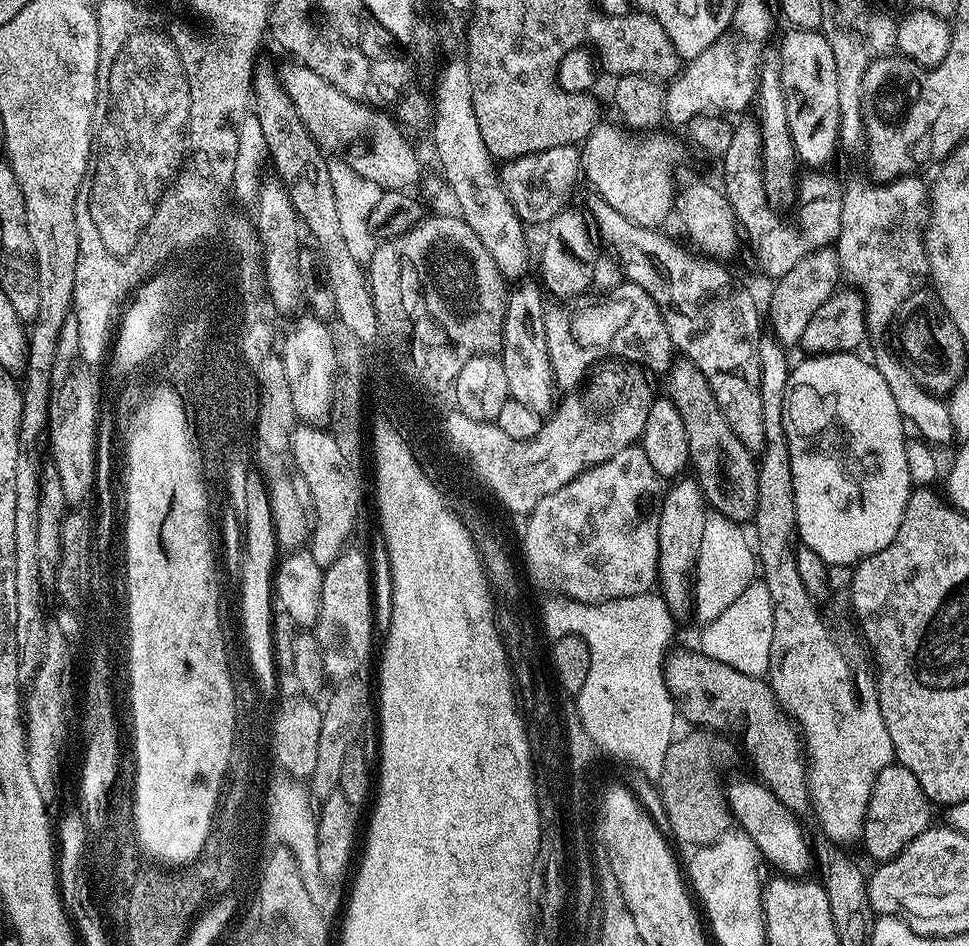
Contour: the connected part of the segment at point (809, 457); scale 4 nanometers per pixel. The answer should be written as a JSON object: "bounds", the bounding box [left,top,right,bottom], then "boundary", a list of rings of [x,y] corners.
{"bounds":[784,352,914,566],"boundary":[[[825,352],[812,354],[800,365],[793,367],[788,373],[788,397],[784,403],[784,429],[790,446],[790,470],[794,474],[794,506],[796,507],[795,535],[799,543],[805,544],[822,558],[826,565],[841,564],[855,566],[865,556],[878,554],[878,550],[886,550],[890,542],[894,542],[894,534],[898,534],[898,526],[902,526],[902,514],[912,497],[914,485],[906,460],[906,421],[898,410],[898,402],[894,402],[894,394],[890,394],[890,386],[886,386],[886,378],[876,368],[875,363],[866,361],[856,352]]]}

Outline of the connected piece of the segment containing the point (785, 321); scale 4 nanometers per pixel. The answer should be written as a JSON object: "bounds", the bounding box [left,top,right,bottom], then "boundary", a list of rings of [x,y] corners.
{"bounds":[772,246,842,345],"boundary":[[[825,246],[800,256],[798,266],[794,266],[794,270],[775,281],[776,289],[772,292],[772,330],[781,344],[799,345],[810,318],[814,318],[814,310],[818,310],[818,306],[822,306],[822,302],[826,302],[826,298],[830,298],[837,291],[841,283],[839,280],[842,280],[840,258],[835,247]]]}

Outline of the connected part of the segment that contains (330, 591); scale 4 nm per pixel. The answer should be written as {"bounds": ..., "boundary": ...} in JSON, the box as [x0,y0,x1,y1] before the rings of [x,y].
{"bounds":[314,547,372,682],"boundary":[[[349,547],[341,552],[336,561],[324,569],[322,590],[320,591],[320,616],[314,625],[320,649],[324,674],[329,681],[348,682],[355,672],[368,660],[372,652],[372,576],[368,573],[368,560],[358,549]]]}

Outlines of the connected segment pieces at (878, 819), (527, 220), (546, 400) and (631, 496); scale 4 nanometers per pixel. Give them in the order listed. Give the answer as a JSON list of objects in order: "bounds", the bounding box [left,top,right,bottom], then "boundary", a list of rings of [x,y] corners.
[{"bounds":[862,762,931,861],"boundary":[[[895,762],[886,765],[877,774],[874,788],[870,790],[862,829],[864,848],[873,856],[873,861],[893,860],[909,842],[930,827],[931,810],[922,786],[918,786],[918,778],[914,778],[906,766]]]},{"bounds":[499,144,581,225],"boundary":[[[575,144],[554,146],[550,150],[513,156],[499,165],[500,181],[525,225],[547,225],[550,219],[565,207],[572,183],[581,177],[581,149]]]},{"bounds":[498,282,554,414],"boundary":[[[536,282],[520,284],[516,289],[508,292],[508,305],[502,326],[502,346],[498,353],[502,366],[506,370],[509,397],[530,406],[535,412],[541,414],[547,413],[554,404],[554,401],[552,402],[552,392],[554,393],[552,363],[546,346],[544,298],[546,299],[546,296],[541,285]]]},{"bounds":[523,446,665,598],"boundary":[[[633,446],[619,451],[609,461],[586,469],[560,490],[547,495],[523,521],[524,564],[533,582],[548,592],[556,591],[561,597],[572,598],[588,588],[588,572],[584,568],[600,568],[600,588],[609,597],[653,591],[652,583],[658,580],[660,571],[660,518],[648,507],[663,504],[665,491],[665,481],[654,470],[650,458],[646,458],[644,449]]]}]

